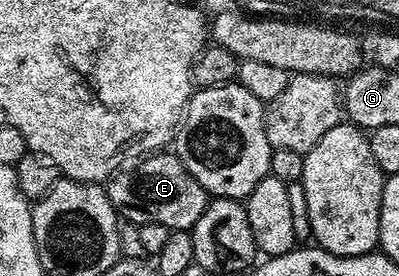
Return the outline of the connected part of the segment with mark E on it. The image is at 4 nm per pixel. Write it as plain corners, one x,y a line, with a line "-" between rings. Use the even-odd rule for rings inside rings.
153,152
141,157
136,164
133,170
125,169
113,174
106,183
108,199
117,215
123,221
133,222
139,227
162,224
167,230
191,231
198,216
202,216
202,212
208,207
208,191
202,188
202,184
198,184
198,180
194,180
194,176
190,176
175,153

